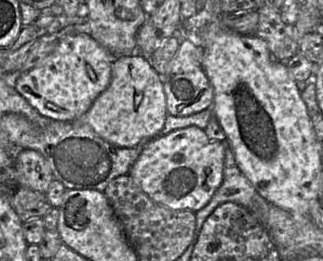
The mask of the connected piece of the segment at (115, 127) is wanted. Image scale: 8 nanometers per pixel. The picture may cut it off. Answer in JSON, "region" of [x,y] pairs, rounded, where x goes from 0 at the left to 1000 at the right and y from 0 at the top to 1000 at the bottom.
{"region":[[[440,211],[359,218],[344,253],[334,333],[245,456],[220,467],[276,479],[307,521],[368,563],[415,563],[492,521],[520,441],[505,299]]]}

